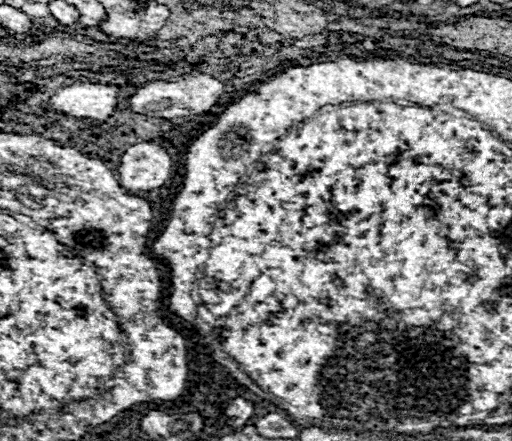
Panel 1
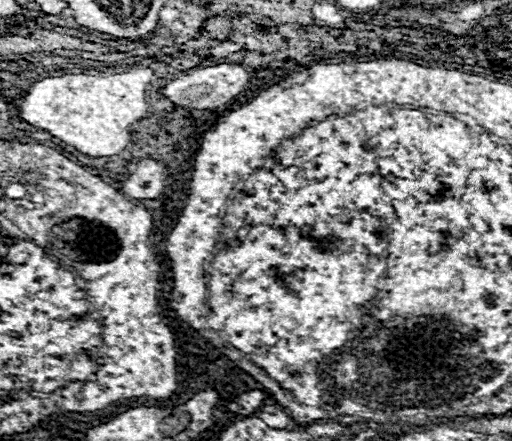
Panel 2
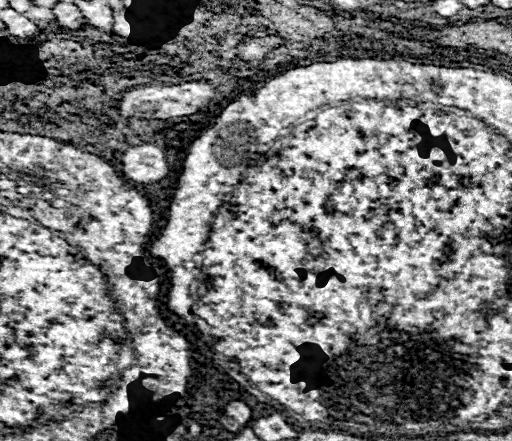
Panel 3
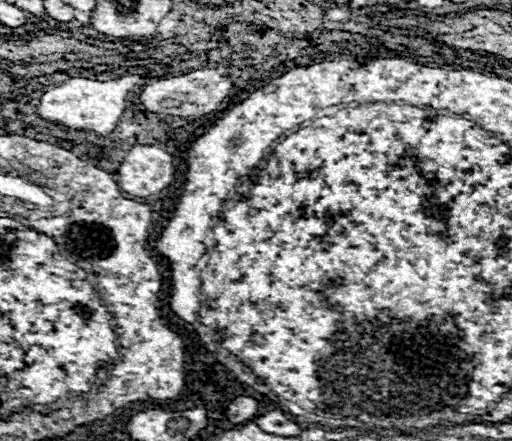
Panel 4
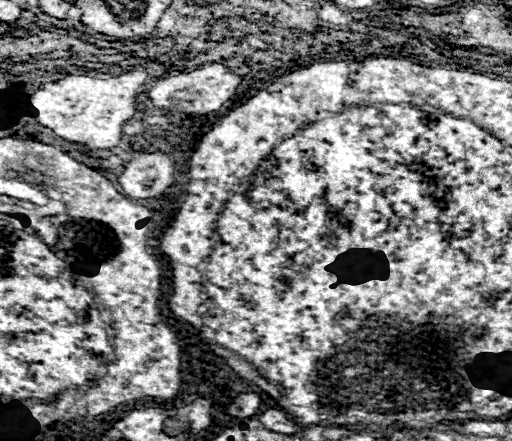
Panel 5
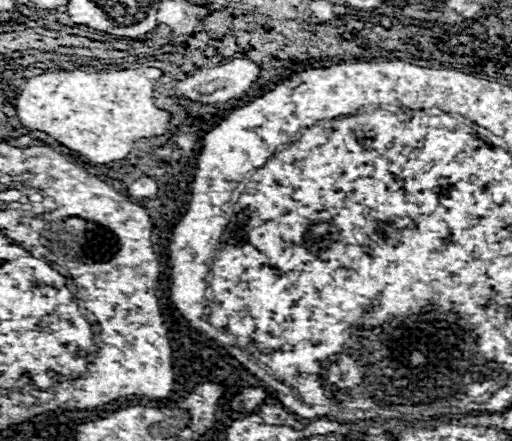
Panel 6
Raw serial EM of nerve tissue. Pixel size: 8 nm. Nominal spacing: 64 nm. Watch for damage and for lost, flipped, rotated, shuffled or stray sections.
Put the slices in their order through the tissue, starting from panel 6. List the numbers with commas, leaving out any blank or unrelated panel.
6, 2, 5, 4, 1, 3

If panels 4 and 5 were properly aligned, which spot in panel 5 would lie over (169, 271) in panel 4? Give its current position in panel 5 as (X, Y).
(169, 271)

